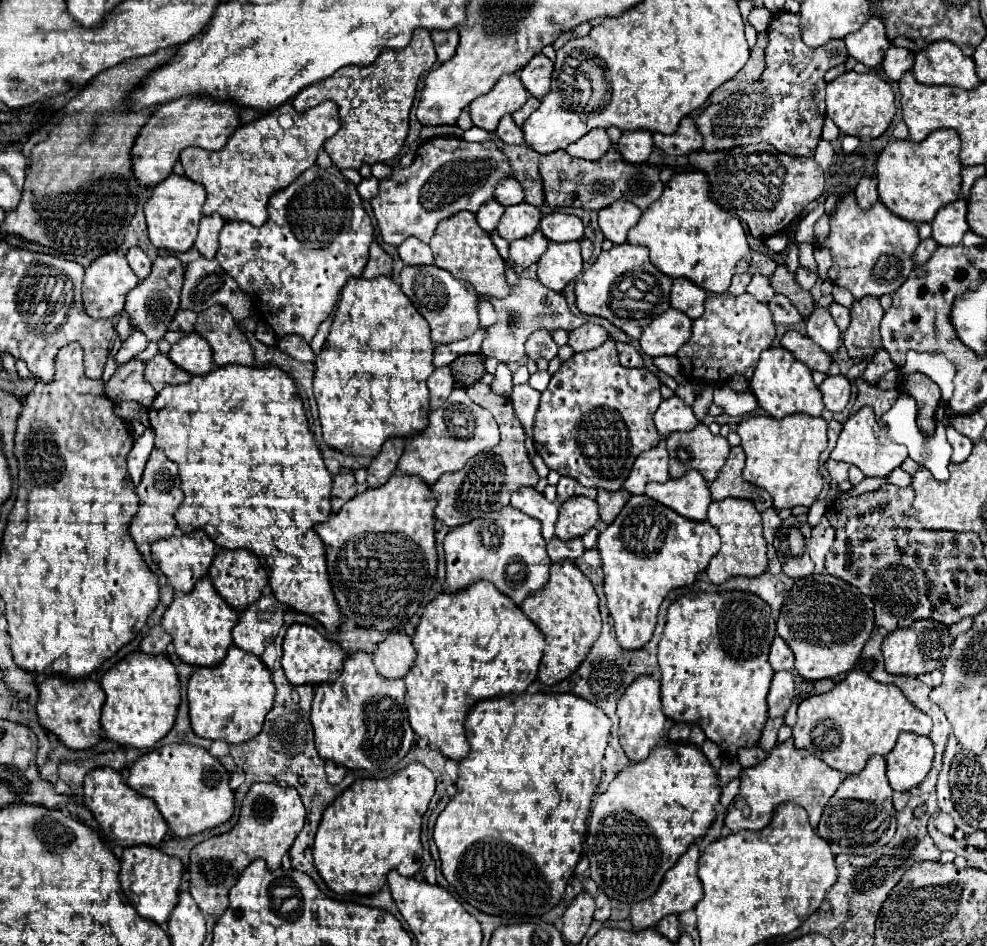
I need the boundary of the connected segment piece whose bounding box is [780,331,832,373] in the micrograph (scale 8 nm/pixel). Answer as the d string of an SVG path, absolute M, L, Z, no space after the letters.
M786 331L780 345L788 349L800 363L808 365L812 371L822 371L828 373L828 367L832 363L832 357L826 355L812 339L800 335L798 331Z

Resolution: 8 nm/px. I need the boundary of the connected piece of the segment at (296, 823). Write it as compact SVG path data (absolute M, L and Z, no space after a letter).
M278 781L254 783L244 795L242 811L236 825L224 835L214 835L198 843L190 851L188 883L190 883L190 895L194 897L198 907L204 913L218 919L222 911L228 907L228 891L234 887L246 865L262 857L270 869L278 869L282 857L288 853L290 845L294 843L294 837L298 835L298 831L302 831L304 817L306 811L294 787L282 785Z

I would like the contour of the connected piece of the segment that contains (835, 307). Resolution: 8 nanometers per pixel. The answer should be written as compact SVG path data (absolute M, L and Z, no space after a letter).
M836 301L828 307L828 311L830 311L834 323L838 325L838 329L840 329L840 331L846 331L846 327L848 327L848 323L850 323L850 311L848 311L846 307L842 307L840 303L836 303Z

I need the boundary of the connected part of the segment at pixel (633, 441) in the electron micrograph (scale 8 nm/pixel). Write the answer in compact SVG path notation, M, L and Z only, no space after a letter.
M608 337L606 343L596 349L574 353L552 375L548 389L540 397L540 407L534 419L534 445L538 455L550 469L558 471L560 475L574 477L586 487L618 491L624 485L634 465L634 459L642 451L654 447L658 441L658 431L652 421L652 415L662 401L658 389L660 379L656 373L648 369L630 369L620 365L614 337Z

